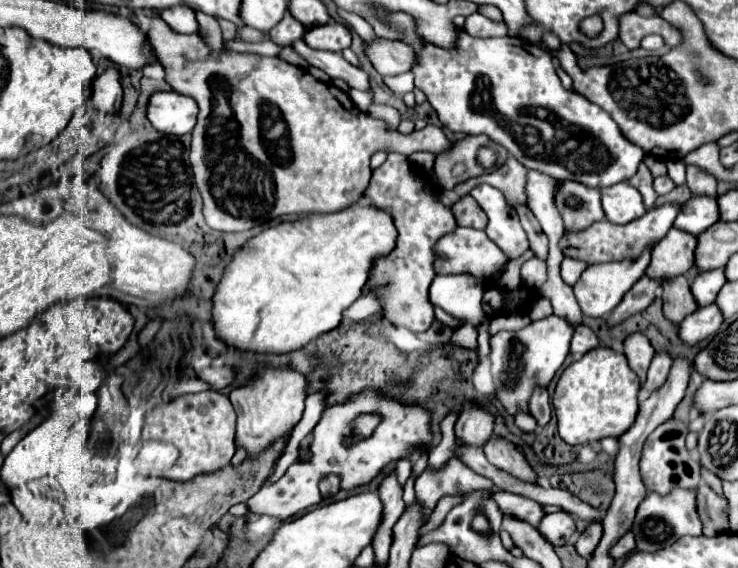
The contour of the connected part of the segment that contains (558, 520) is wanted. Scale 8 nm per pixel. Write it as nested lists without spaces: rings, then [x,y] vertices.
[[[556,511],[544,517],[544,521],[538,525],[540,533],[552,543],[552,545],[564,545],[574,541],[578,535],[576,531],[576,519],[568,511]]]

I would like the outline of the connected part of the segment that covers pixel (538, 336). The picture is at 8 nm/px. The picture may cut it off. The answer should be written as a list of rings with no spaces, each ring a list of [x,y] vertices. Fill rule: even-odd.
[[[550,315],[540,321],[532,321],[528,327],[520,331],[498,331],[492,339],[492,377],[496,383],[496,395],[498,401],[504,405],[504,409],[512,415],[516,415],[516,409],[528,411],[528,399],[532,395],[534,385],[546,387],[554,373],[562,367],[568,349],[570,349],[570,339],[574,335],[572,325],[564,323],[564,319]]]

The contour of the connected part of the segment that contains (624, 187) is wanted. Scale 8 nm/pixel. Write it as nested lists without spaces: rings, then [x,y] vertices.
[[[616,183],[602,191],[602,207],[606,219],[612,223],[626,223],[646,213],[640,193],[628,183]]]

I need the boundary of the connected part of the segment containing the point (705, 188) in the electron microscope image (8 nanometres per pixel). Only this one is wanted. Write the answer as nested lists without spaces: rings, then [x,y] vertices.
[[[686,167],[686,183],[692,191],[692,197],[696,195],[706,195],[706,197],[716,197],[716,179],[698,167]]]

